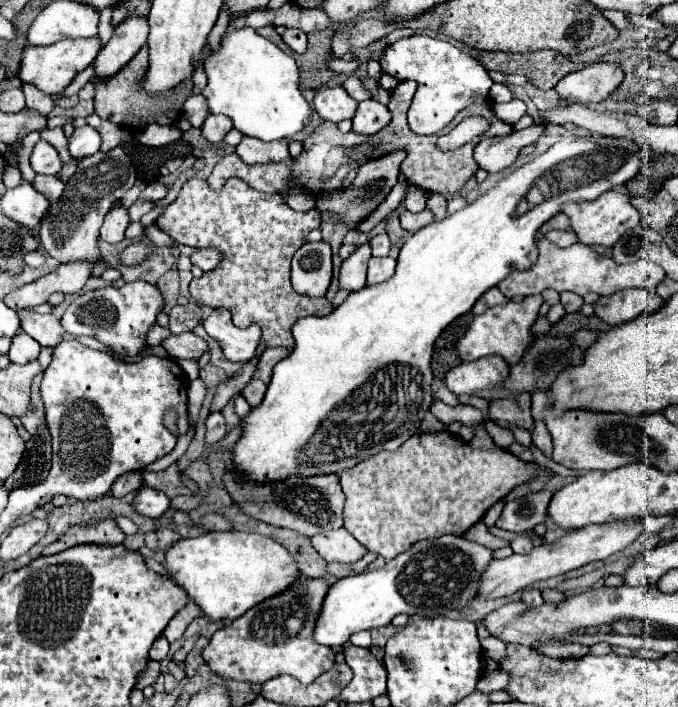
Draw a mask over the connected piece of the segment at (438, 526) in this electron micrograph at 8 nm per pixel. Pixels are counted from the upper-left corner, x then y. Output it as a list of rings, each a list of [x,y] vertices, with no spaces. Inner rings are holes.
[[[449,430],[435,434],[417,432],[399,450],[379,452],[339,474],[339,482],[345,494],[343,526],[355,538],[359,538],[359,544],[363,544],[367,552],[373,552],[385,560],[393,560],[417,540],[437,538],[443,534],[463,536],[473,524],[477,524],[485,516],[485,512],[495,502],[505,498],[515,486],[531,480],[533,474],[535,468],[503,448],[479,450],[463,442]]]

